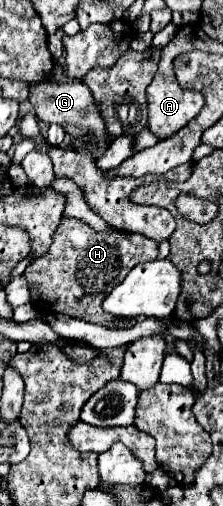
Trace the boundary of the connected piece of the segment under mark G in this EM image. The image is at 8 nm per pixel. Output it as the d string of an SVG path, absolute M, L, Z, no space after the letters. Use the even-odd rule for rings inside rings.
M71 80L71 82L41 82L41 84L31 84L29 86L29 102L33 106L35 116L49 124L59 124L63 126L63 130L73 138L73 148L77 152L89 152L93 156L103 154L109 148L109 138L105 136L105 122L101 120L101 114L97 110L97 106L93 104L93 96L89 92L89 88L79 82L79 80Z

